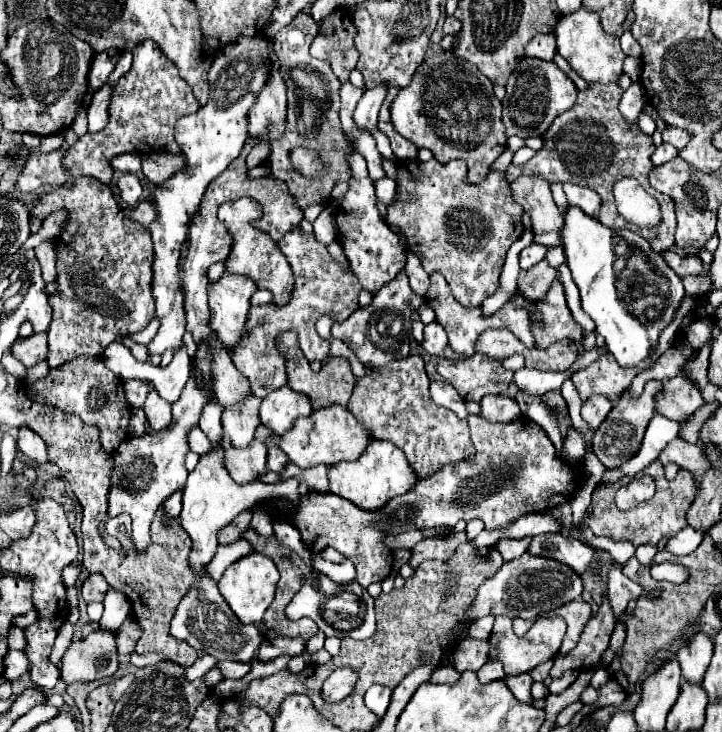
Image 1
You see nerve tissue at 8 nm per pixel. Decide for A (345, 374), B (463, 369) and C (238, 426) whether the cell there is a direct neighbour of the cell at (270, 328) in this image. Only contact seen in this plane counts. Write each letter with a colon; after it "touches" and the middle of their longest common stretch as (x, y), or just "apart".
A: touches (298, 343)
B: apart
C: touches (256, 394)

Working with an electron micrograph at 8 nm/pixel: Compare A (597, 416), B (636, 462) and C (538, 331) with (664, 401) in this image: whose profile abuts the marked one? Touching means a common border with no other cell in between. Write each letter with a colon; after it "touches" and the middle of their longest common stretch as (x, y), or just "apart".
A: apart
B: touches (669, 418)
C: apart

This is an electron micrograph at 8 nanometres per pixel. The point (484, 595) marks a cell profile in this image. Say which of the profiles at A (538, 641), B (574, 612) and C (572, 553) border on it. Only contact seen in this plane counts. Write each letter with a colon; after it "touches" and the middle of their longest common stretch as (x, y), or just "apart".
A: touches (542, 615)
B: touches (567, 601)
C: touches (554, 560)

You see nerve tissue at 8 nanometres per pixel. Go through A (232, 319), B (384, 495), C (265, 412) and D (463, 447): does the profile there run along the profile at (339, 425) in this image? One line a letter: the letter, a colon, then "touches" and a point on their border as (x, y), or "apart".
A: apart
B: touches (351, 460)
C: touches (295, 420)
D: touches (360, 422)

